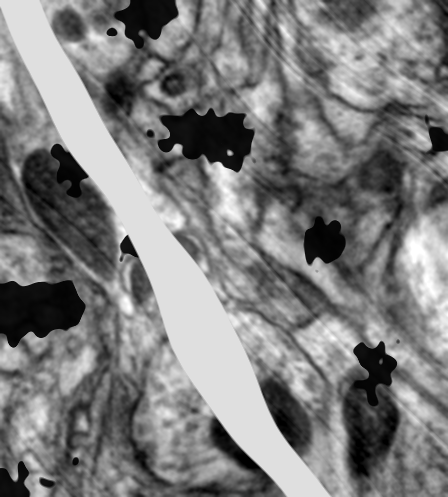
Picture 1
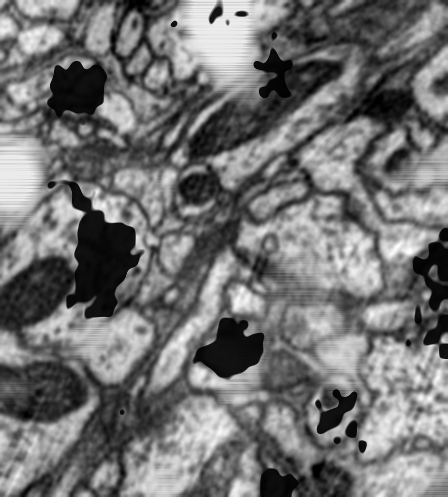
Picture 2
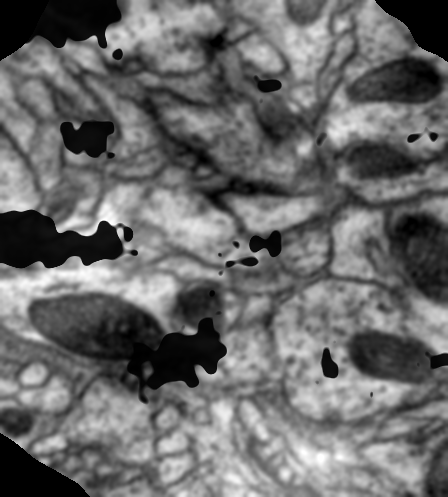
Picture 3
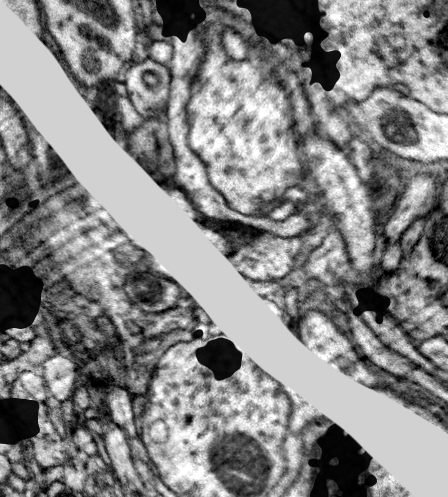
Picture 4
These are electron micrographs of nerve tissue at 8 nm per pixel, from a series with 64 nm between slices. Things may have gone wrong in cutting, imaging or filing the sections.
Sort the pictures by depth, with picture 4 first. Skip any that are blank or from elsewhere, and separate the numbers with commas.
4, 2, 1, 3

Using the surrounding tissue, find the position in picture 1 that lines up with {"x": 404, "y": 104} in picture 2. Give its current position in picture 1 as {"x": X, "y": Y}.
{"x": 118, "y": 89}

